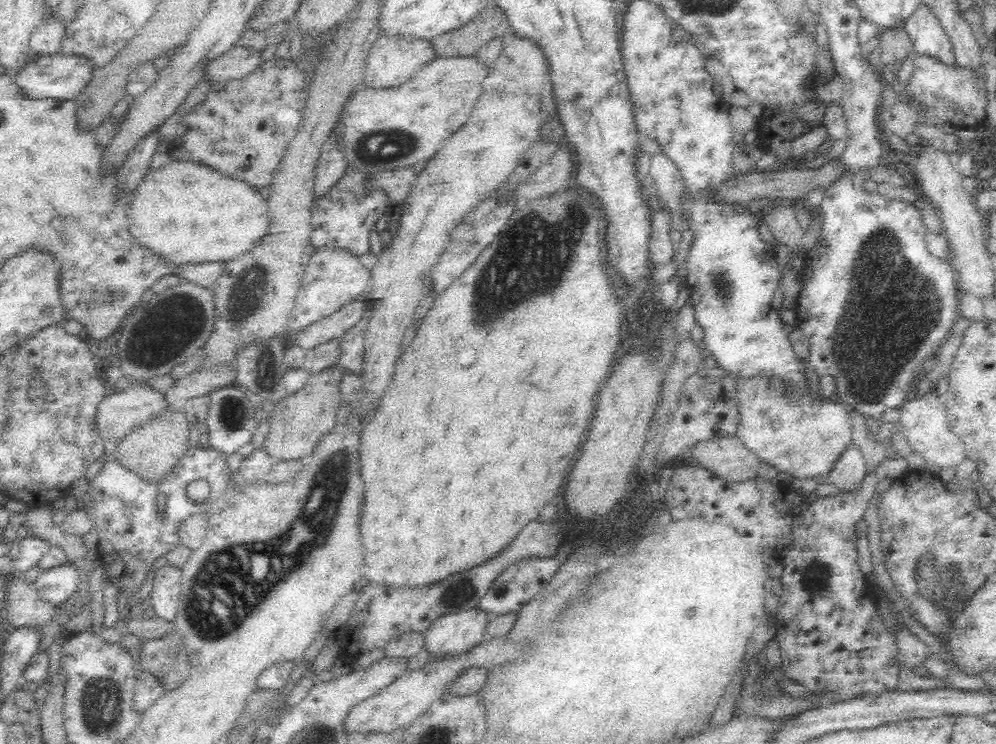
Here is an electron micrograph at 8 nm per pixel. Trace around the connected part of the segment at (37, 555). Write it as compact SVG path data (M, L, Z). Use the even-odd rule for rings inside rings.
M26 536L24 539L16 539L10 544L8 556L11 558L13 572L22 572L35 564L49 550L51 544L44 539Z

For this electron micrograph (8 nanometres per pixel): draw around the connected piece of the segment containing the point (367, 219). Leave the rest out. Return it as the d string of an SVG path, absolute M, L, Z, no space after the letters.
M347 172L343 182L324 201L314 202L310 218L311 249L337 246L361 255L376 248L374 224L379 218L386 216L391 204L384 193L362 191L360 184L364 179L364 175Z

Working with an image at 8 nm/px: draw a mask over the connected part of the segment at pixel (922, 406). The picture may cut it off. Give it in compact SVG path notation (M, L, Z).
M936 388L921 398L913 399L911 397L901 408L897 427L904 431L913 452L919 454L926 462L933 462L942 469L956 469L962 463L975 462L978 465L978 460L968 456L966 442L962 440L962 436L958 436L956 432L952 431L952 424L948 422L945 397L946 392L941 394L937 392Z

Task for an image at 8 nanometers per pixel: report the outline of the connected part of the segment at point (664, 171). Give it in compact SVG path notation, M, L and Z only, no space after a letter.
M664 152L654 153L651 158L650 175L654 179L658 196L662 199L662 207L670 213L680 212L682 202L678 199L678 194L685 181L676 163Z

